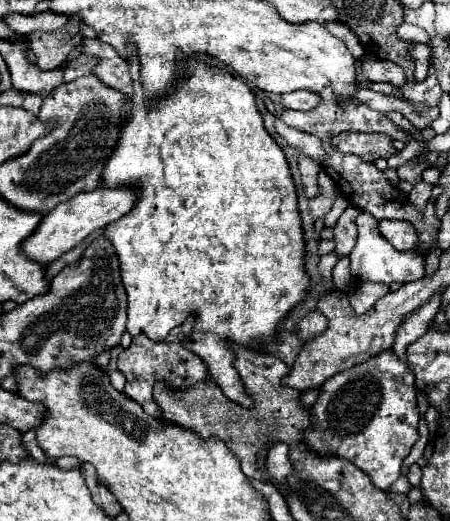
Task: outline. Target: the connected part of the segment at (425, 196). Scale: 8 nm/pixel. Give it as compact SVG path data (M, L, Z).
M419 181L419 183L413 187L413 191L409 193L409 201L411 201L417 209L423 209L425 203L429 201L429 197L431 197L431 189L433 189L433 185L429 185L429 183L425 183L425 181Z

